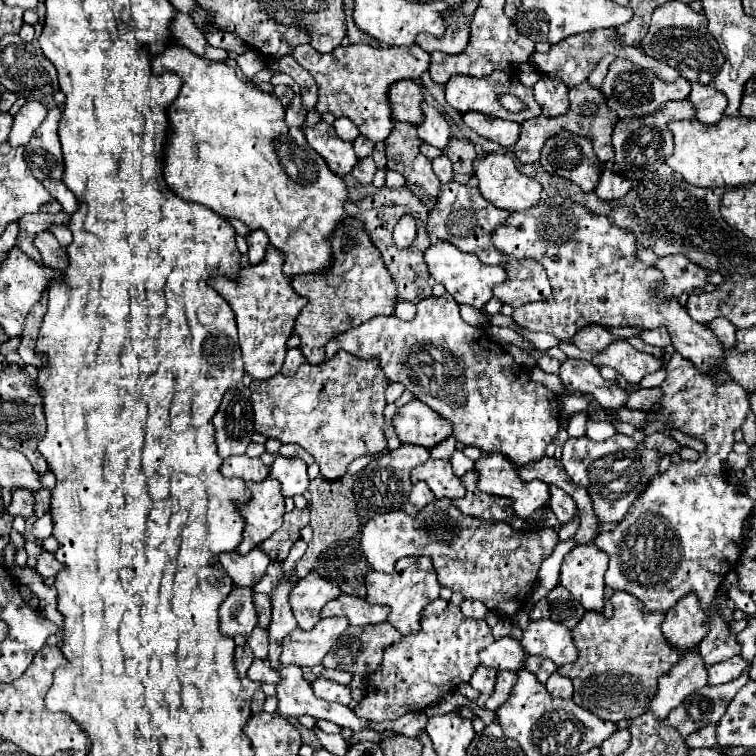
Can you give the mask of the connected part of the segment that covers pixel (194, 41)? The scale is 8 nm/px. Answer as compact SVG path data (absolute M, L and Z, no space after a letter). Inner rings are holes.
M177 12L175 18L177 18L177 20L173 20L173 34L175 34L179 46L189 48L189 50L193 50L193 54L197 54L197 56L201 56L201 58L215 60L215 62L223 62L223 60L227 58L227 52L225 52L225 50L213 48L213 46L205 40L203 32L195 26L195 22L193 22L189 16Z

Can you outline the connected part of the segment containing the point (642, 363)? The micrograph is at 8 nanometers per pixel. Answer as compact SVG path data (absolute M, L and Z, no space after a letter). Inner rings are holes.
M617 340L611 346L607 346L595 360L595 366L611 366L615 368L629 384L641 382L643 376L657 372L663 366L663 358L645 354L635 350L625 340Z

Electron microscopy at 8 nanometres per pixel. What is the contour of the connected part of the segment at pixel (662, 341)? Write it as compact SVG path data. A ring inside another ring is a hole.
M655 328L655 330L645 330L641 334L641 340L645 344L651 344L651 346L659 346L659 348L665 348L669 346L669 334L665 328Z

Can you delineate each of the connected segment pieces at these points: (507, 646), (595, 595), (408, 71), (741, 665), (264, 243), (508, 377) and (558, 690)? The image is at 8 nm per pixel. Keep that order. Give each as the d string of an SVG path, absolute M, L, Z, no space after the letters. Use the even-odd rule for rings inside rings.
M501 638L495 640L493 646L487 646L481 650L481 664L493 670L513 670L519 672L525 666L525 650L523 646L513 638Z
M595 544L575 546L563 560L559 582L585 610L603 612L603 574L607 570L607 562L609 556Z
M311 44L297 46L293 58L301 62L305 70L311 72L319 86L319 112L329 112L335 118L351 118L363 136L373 142L385 140L393 130L391 106L389 106L389 86L403 78L419 80L419 76L429 68L429 54L417 44L407 48L373 48L367 44L337 46L329 54L313 50Z
M741 654L733 656L733 658L725 660L725 662L713 664L713 666L707 668L707 672L709 672L709 684L713 684L713 686L727 684L727 682L739 678L747 670L747 666L749 666L749 662Z
M253 230L249 236L247 236L247 244L249 244L249 262L255 266L263 260L265 256L265 250L269 246L269 238L263 230Z
M443 294L443 296L429 296L429 298L421 300L421 302L417 304L417 314L415 314L413 320L399 320L397 316L377 316L377 318L373 318L373 320L369 320L369 322L363 322L363 324L357 326L357 328L351 328L351 330L347 330L347 332L343 332L343 334L337 334L337 336L327 344L327 358L333 358L337 350L347 350L349 354L353 354L353 356L357 356L357 358L367 358L367 360L377 358L389 382L399 382L399 384L403 384L405 390L409 390L417 400L421 400L421 402L427 404L433 412L437 412L441 418L445 418L445 420L449 420L449 422L453 424L453 436L455 436L457 442L461 442L461 444L465 444L465 446L477 446L477 448L483 450L483 452L495 452L495 450L497 450L497 452L505 454L505 456L507 456L515 466L519 466L519 468L525 466L525 464L529 464L529 462L541 460L543 454L545 454L545 446L555 438L555 434L557 434L557 430L559 430L559 416L561 416L559 396L557 396L555 392L551 392L547 386L533 382L533 380L529 378L527 370L521 368L521 366L517 366L517 362L511 358L511 354L509 354L507 350L503 350L503 346L499 346L497 342L489 340L489 336L485 336L485 334L481 334L481 332L477 334L477 328L465 324L465 322L461 320L461 316L459 316L459 306L457 306L457 302L453 302L453 298L449 298L449 294Z
M553 674L547 684L545 684L547 692L553 696L553 698L571 698L573 696L573 684L569 678L561 676L561 674Z

